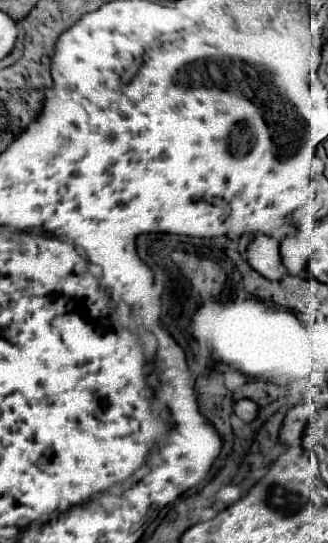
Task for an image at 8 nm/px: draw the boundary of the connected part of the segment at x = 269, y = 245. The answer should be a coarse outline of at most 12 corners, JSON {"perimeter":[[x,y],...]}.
{"perimeter":[[257,234],[247,262],[269,280],[281,280],[279,242]]}

